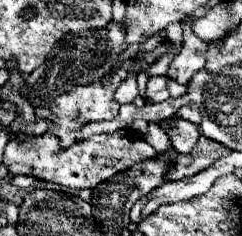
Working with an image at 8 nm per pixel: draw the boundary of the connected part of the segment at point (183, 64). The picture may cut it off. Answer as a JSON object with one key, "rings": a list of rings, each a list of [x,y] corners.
{"rings":[[[193,21],[185,23],[185,31],[183,31],[183,47],[179,51],[179,55],[171,61],[169,69],[167,69],[167,77],[187,85],[189,79],[205,65],[205,53],[207,53],[207,43],[199,41],[197,35],[191,29]]]}

